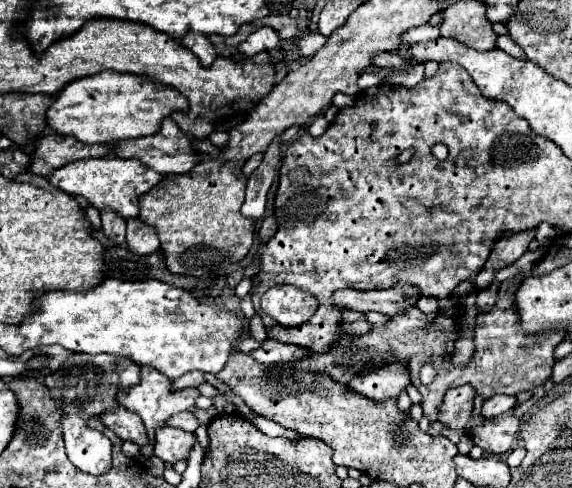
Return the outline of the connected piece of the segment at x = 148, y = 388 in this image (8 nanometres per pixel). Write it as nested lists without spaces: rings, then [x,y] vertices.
[[[142,366],[142,380],[140,380],[136,386],[132,386],[132,390],[128,390],[128,394],[120,394],[120,404],[122,404],[126,410],[138,414],[138,416],[142,418],[144,426],[146,426],[150,444],[141,448],[141,454],[144,457],[150,458],[154,455],[154,438],[156,430],[162,428],[162,426],[166,426],[168,418],[172,418],[174,414],[184,412],[184,410],[192,410],[198,396],[200,396],[198,388],[174,390],[174,388],[172,388],[172,380],[166,378],[164,374],[160,374],[160,370],[152,370],[150,366]]]

